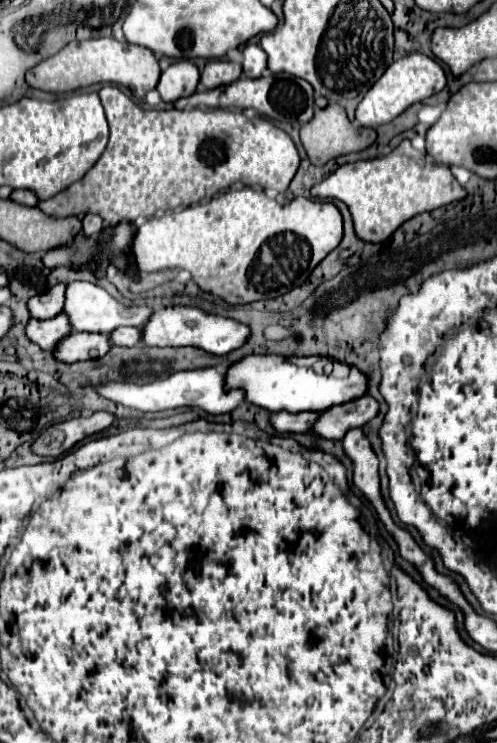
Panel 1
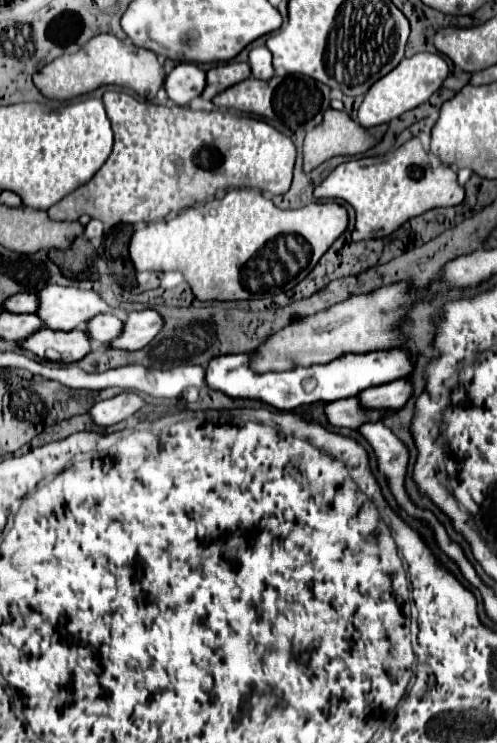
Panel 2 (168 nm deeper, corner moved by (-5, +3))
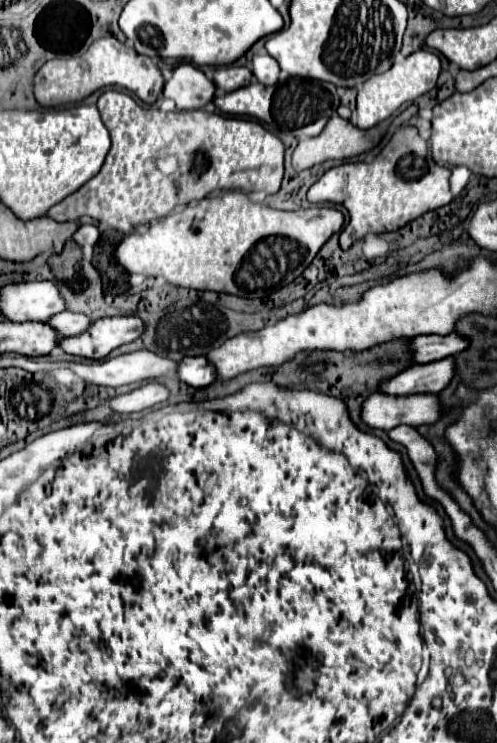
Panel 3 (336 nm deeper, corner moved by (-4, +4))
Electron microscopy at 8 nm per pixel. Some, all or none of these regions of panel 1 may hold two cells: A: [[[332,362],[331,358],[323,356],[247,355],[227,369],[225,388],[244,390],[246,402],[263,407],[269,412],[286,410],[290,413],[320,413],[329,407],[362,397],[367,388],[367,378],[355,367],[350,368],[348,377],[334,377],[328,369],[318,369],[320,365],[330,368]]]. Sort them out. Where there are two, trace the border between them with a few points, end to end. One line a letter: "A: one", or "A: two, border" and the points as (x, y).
A: one

